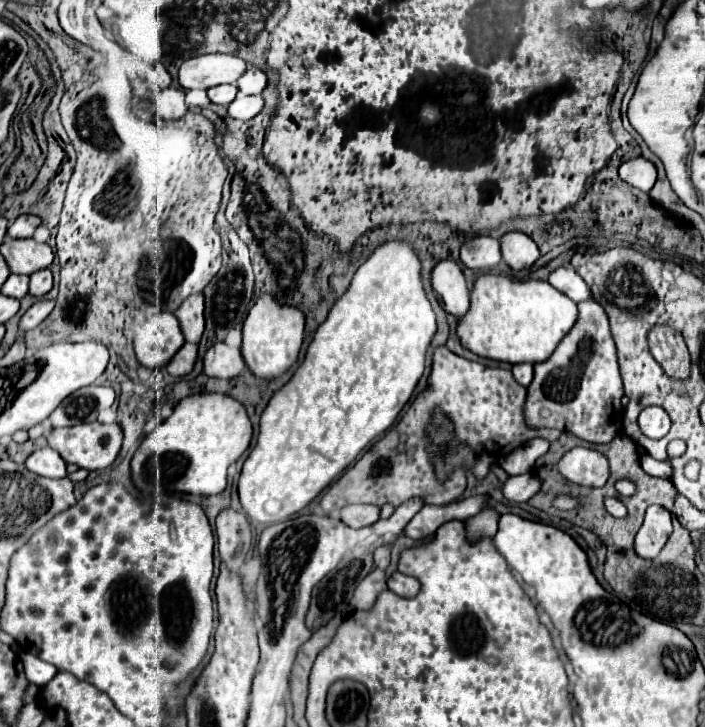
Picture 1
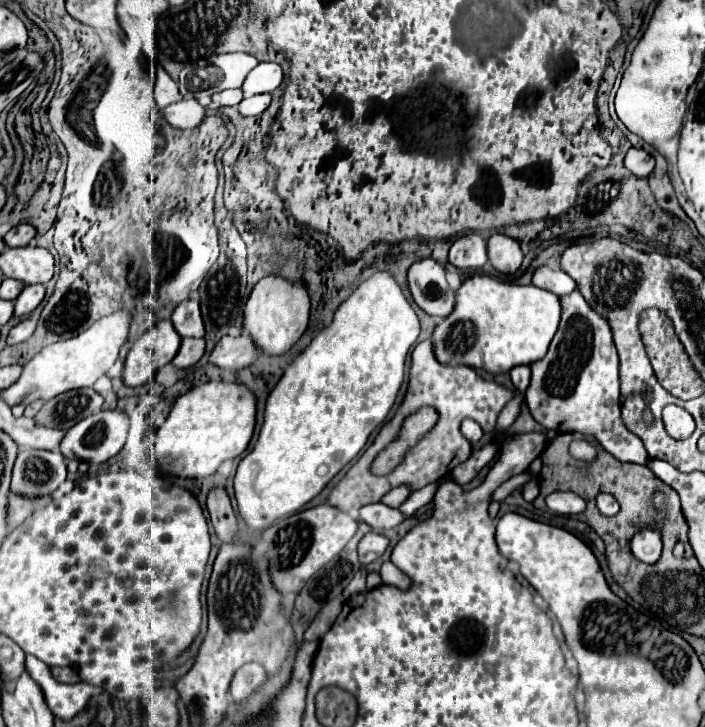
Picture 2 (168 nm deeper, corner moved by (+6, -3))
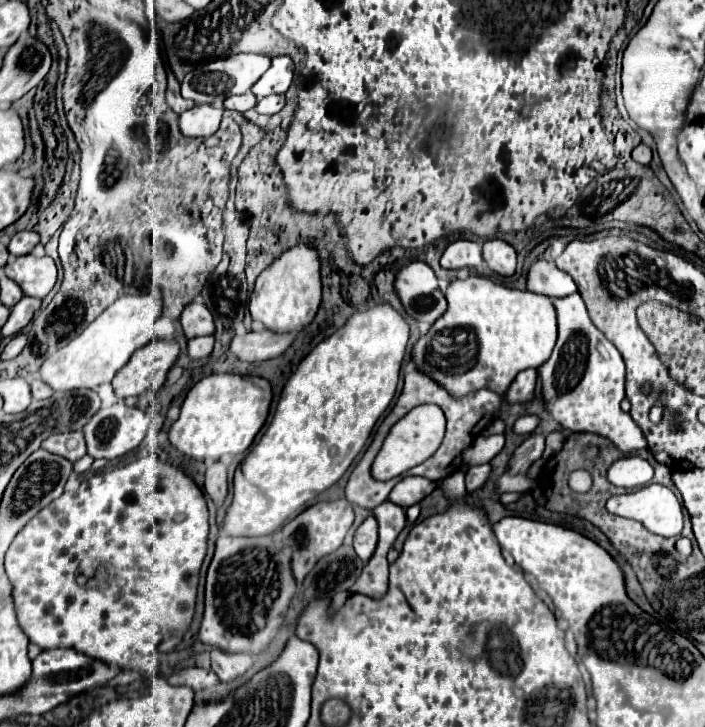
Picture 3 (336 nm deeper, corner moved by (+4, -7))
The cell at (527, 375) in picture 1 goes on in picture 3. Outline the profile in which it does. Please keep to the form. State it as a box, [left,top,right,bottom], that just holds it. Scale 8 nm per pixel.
[504,370,538,404]

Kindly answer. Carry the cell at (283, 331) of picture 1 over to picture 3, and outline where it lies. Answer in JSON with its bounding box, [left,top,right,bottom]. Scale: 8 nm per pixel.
[250,244,322,332]

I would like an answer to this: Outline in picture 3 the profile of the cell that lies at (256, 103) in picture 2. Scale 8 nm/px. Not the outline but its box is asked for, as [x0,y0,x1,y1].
[256,94,286,114]

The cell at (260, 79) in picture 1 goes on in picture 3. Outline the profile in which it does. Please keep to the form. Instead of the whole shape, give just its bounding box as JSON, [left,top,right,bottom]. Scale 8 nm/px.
[252,56,294,98]

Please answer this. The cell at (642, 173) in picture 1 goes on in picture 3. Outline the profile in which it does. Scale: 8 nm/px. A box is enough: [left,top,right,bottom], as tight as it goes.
[632,144,652,164]

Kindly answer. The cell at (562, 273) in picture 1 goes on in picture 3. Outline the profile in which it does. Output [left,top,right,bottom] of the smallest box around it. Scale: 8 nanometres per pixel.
[526,260,576,298]

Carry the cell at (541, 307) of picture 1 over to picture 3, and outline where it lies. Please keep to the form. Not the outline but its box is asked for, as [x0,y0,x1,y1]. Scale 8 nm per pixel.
[412,276,558,396]

